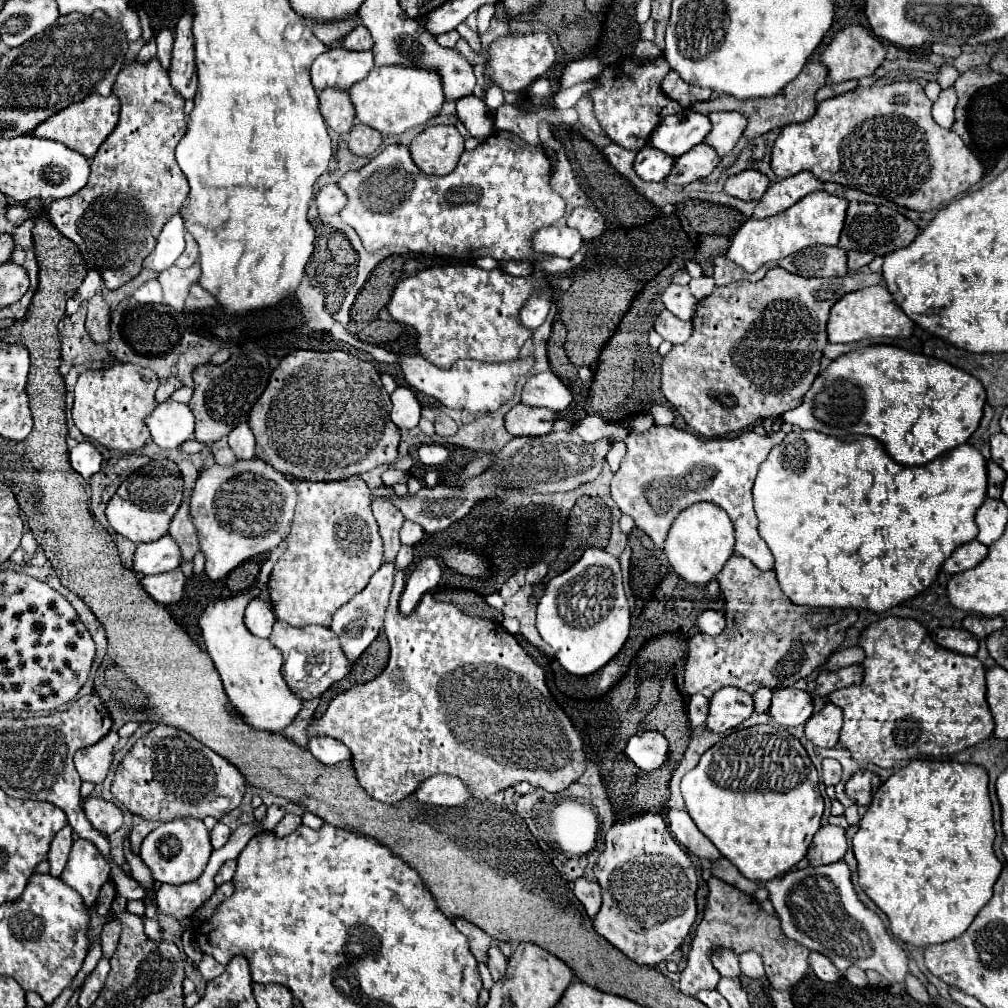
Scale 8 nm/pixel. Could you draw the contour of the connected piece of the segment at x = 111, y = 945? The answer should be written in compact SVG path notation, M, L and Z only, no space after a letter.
M117 921L107 923L101 932L102 954L111 958L118 945L122 928Z

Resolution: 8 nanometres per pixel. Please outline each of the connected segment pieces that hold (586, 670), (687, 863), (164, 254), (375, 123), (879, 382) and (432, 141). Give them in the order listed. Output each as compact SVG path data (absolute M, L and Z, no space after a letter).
M587 549L583 557L553 577L537 607L537 631L571 675L583 677L607 665L629 637L629 605L623 591L619 559L603 549Z
M651 811L621 813L621 819L605 835L605 849L601 851L593 871L603 895L603 905L593 919L593 929L639 965L655 967L661 961L667 961L667 957L681 947L695 921L697 875L693 861L671 837L663 817Z
M173 215L165 223L165 229L161 231L161 235L157 239L157 247L153 249L153 253L149 257L145 257L143 267L151 269L155 273L161 273L163 269L171 267L185 249L183 233L185 233L183 219L179 215Z
M403 65L373 67L363 81L349 89L349 93L357 111L357 119L387 135L401 135L407 129L427 123L439 115L445 101L441 75L435 69L411 69Z
M867 345L831 361L831 365L817 375L803 403L785 413L783 419L799 429L815 429L833 437L855 433L871 435L885 445L887 453L897 463L913 467L925 465L941 453L963 445L979 427L985 401L981 381L961 369L953 369L947 361L937 361L935 357L925 357L923 353L913 353L895 345Z
M453 125L429 127L419 133L409 145L415 165L427 175L451 173L457 167L463 149L465 141Z

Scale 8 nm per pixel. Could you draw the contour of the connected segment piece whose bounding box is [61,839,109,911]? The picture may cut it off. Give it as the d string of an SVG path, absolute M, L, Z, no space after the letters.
M77 839L61 873L61 881L83 897L83 905L87 911L93 909L99 889L107 881L107 877L109 865L105 863L97 847L85 839Z

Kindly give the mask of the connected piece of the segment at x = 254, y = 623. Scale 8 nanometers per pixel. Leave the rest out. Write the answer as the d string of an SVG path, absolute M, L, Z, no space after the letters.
M253 599L245 611L245 625L257 637L269 637L271 627L275 623L275 615L271 605L263 599Z

